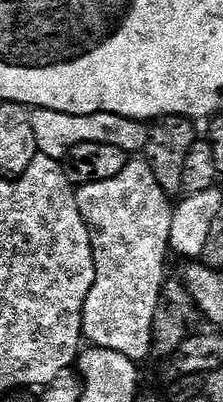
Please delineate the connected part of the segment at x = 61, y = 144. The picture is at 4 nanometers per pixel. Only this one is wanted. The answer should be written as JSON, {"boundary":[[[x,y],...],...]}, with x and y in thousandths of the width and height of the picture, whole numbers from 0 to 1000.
{"boundary":[[[175,269],[148,271],[139,286],[166,376],[256,398],[300,396],[318,373],[350,368],[350,358],[498,358],[511,368],[547,368],[547,378],[578,388],[623,386],[664,363],[668,316],[601,294],[511,289],[493,279],[350,289]]]}

